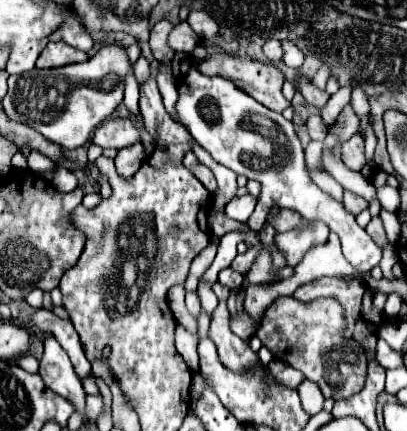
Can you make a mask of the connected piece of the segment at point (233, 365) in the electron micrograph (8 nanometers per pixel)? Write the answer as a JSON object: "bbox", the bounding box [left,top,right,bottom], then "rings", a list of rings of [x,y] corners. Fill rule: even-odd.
{"bbox":[210,283,260,373],"rings":[[[214,283],[214,293],[220,299],[218,309],[212,315],[212,323],[210,323],[210,339],[216,343],[220,361],[224,367],[228,367],[230,371],[236,373],[246,373],[246,371],[254,371],[260,363],[258,355],[248,347],[248,343],[240,337],[236,337],[230,331],[228,325],[228,309],[226,309],[226,299],[230,289],[222,283]]]}

